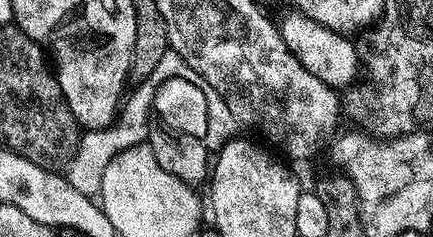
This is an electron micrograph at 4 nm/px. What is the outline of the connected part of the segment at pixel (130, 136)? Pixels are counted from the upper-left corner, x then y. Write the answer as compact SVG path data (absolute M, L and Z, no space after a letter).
M170 48L167 53L163 54L159 60L158 66L151 72L151 76L147 80L138 83L128 93L118 109L117 116L113 119L113 123L101 130L88 130L82 133L78 139L77 150L72 156L65 169L65 175L68 183L71 184L77 192L82 192L83 195L95 196L98 195L102 188L102 175L105 167L108 166L111 159L121 151L144 143L151 129L149 118L151 116L151 108L153 102L157 98L157 90L164 82L173 78L185 78L188 82L197 82L197 74L183 60L178 53L175 53Z

